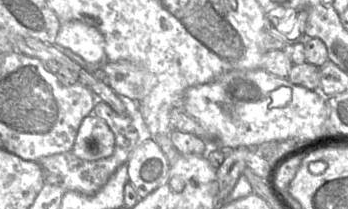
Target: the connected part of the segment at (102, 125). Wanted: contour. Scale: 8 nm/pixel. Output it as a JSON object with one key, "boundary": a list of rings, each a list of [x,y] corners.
{"boundary":[[[90,114],[79,127],[72,154],[82,160],[96,161],[112,155],[115,147],[115,136],[107,123]]]}

